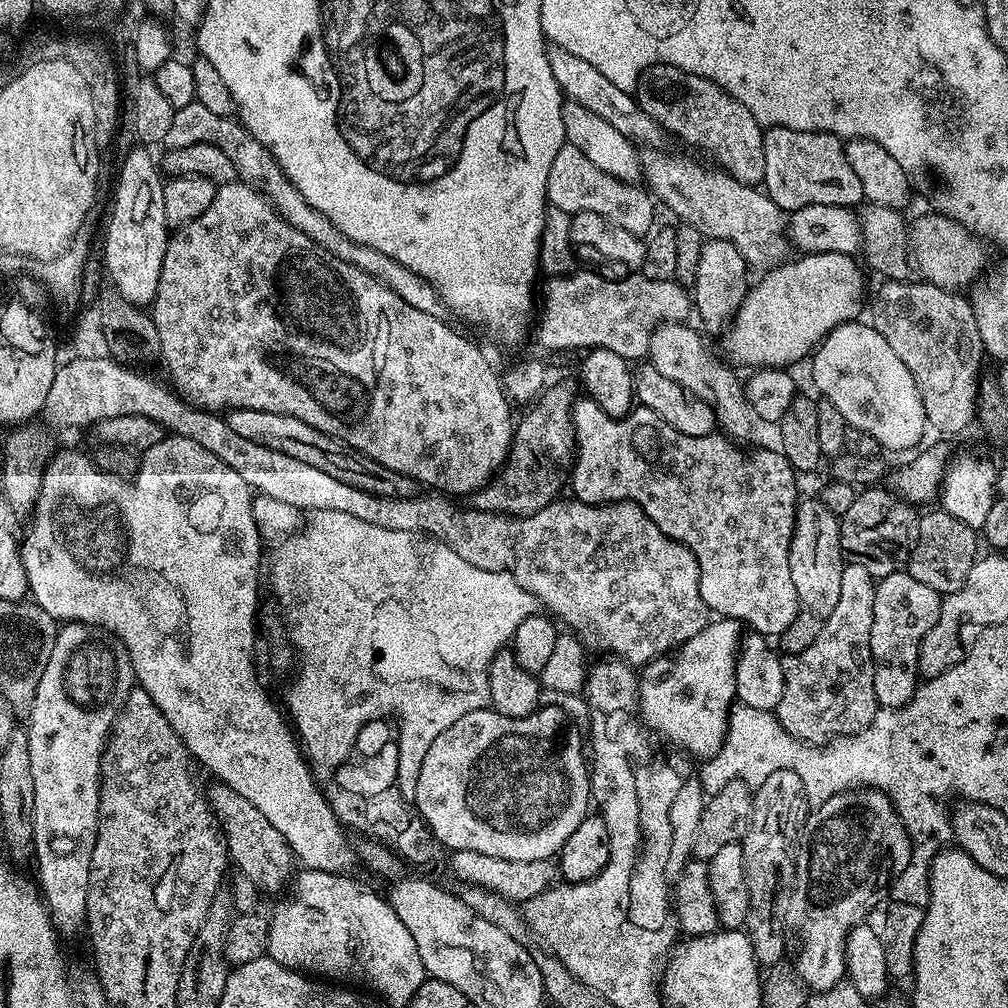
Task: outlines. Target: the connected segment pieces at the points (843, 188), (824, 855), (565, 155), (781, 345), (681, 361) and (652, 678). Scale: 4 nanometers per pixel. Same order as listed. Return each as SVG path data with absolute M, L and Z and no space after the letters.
M769 128L764 134L766 174L762 185L780 208L791 214L802 206L842 206L855 209L865 203L862 182L846 159L845 141L829 132Z
M867 787L853 788L834 794L825 804L809 811L796 850L796 883L790 901L791 911L796 911L796 928L800 931L800 942L804 946L794 959L794 967L805 988L823 994L845 979L844 947L850 930L856 924L865 923L868 915L876 907L881 907L880 899L889 895L892 877L902 874L911 860L912 839L883 792Z
M567 142L562 146L562 150L558 150L554 162L550 162L550 178L546 178L549 205L571 214L577 212L602 214L612 224L622 226L622 230L630 230L632 236L644 238L653 231L657 223L655 222L657 205L653 197L643 187L640 189L640 186L639 183L619 180L598 170L598 166L594 166L594 162L590 162L586 154L582 154L582 150Z
M828 251L805 253L796 259L769 269L759 284L749 289L722 342L723 355L730 356L733 365L791 367L790 364L807 359L838 325L859 317L864 274L855 257Z
M665 322L655 328L650 338L647 359L656 367L658 374L670 378L670 382L678 382L678 386L687 390L689 397L709 404L716 412L716 423L723 435L733 441L744 442L740 440L751 434L754 425L752 410L744 396L744 384L731 372L733 369L723 359L718 360L704 345L703 338L688 326L684 322Z
M716 618L671 654L643 665L638 676L639 719L653 733L661 732L674 747L681 748L689 757L716 756L728 729L728 713L736 700L734 674L741 639L739 620Z

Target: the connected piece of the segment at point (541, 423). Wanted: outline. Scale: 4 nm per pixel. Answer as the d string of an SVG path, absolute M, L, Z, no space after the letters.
M575 379L572 380L560 380L553 388L545 387L528 408L529 412L521 420L519 417L515 421L512 449L508 451L508 461L484 487L474 493L470 500L471 507L483 512L500 512L503 516L529 516L538 514L538 510L542 510L557 499L563 493L560 492L563 488L565 491L570 480L572 462L576 459L576 435L572 425L572 407L578 399L578 393L576 393L578 384Z

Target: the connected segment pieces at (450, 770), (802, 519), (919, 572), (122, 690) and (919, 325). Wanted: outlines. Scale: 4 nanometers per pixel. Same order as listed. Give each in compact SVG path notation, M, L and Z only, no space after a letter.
M541 706L526 718L506 718L502 714L492 711L491 707L479 708L468 712L454 726L442 730L434 742L430 742L430 750L426 750L426 758L422 758L422 774L418 774L418 786L414 797L414 807L430 830L440 839L445 849L452 852L462 850L478 850L478 854L490 854L498 858L506 858L514 862L534 862L535 860L552 860L557 855L570 834L578 830L578 822L582 822L590 815L588 804L593 803L592 778L590 764L586 759L586 748L580 745L580 732L572 725L572 720L560 708Z
M801 499L796 505L796 521L790 542L790 578L798 590L801 609L818 617L834 614L842 591L842 570L846 557L840 545L840 522L820 499Z
M928 512L917 519L906 570L911 576L918 578L918 582L930 586L930 590L941 594L956 591L966 582L970 568L978 559L976 540L978 544L977 529L960 522L948 512Z
M68 622L57 631L54 650L50 650L50 662L46 662L46 670L42 672L42 678L38 682L38 690L34 696L32 707L27 709L28 724L28 745L30 746L30 771L34 777L34 865L36 872L40 875L38 879L39 889L42 891L42 898L48 906L48 915L52 918L52 924L58 929L61 937L72 936L76 931L85 927L88 918L88 891L90 890L90 866L94 858L94 842L96 831L100 821L100 760L104 756L104 747L107 746L116 726L116 720L120 717L120 711L124 708L126 698L134 687L136 675L130 662L130 654L126 646L112 632L100 628L96 624L78 624Z
M885 279L884 285L876 292L872 300L872 327L890 342L890 347L910 374L914 374L914 382L918 386L918 392L922 394L922 406L926 410L929 429L937 428L948 436L956 436L971 426L972 420L978 416L978 401L980 398L980 363L986 360L986 353L982 346L982 338L978 338L978 322L974 322L974 310L963 295L956 292L948 292L937 284L919 282L912 284L911 279L890 280Z

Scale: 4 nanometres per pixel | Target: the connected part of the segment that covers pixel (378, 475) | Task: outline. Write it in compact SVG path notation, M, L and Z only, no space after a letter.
M234 408L226 416L230 430L235 430L242 438L250 442L258 442L258 446L270 446L270 450L282 450L282 454L290 454L290 458L299 458L317 470L330 474L330 478L338 478L338 482L346 482L358 490L366 490L375 496L397 496L410 498L417 495L418 484L411 476L398 474L382 462L374 462L365 452L354 450L348 444L335 440L332 436L322 434L322 430L314 430L314 426L306 426L302 418L294 418L286 414L274 414L270 410L250 410Z

